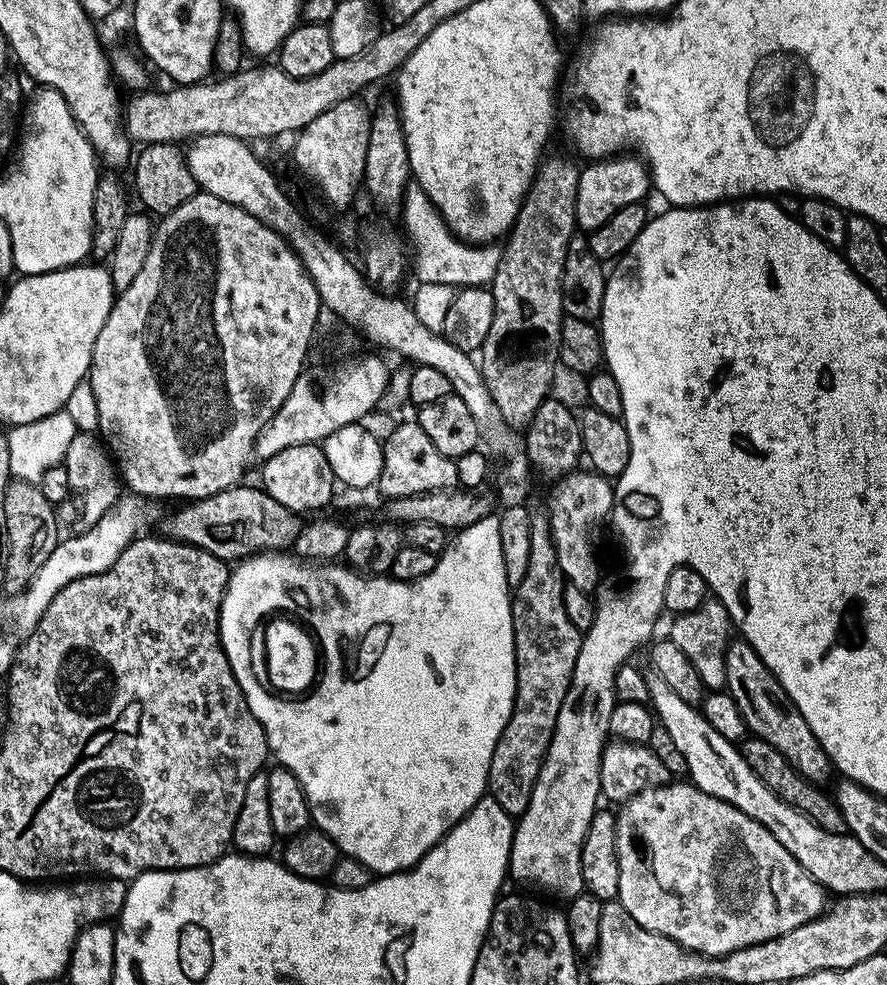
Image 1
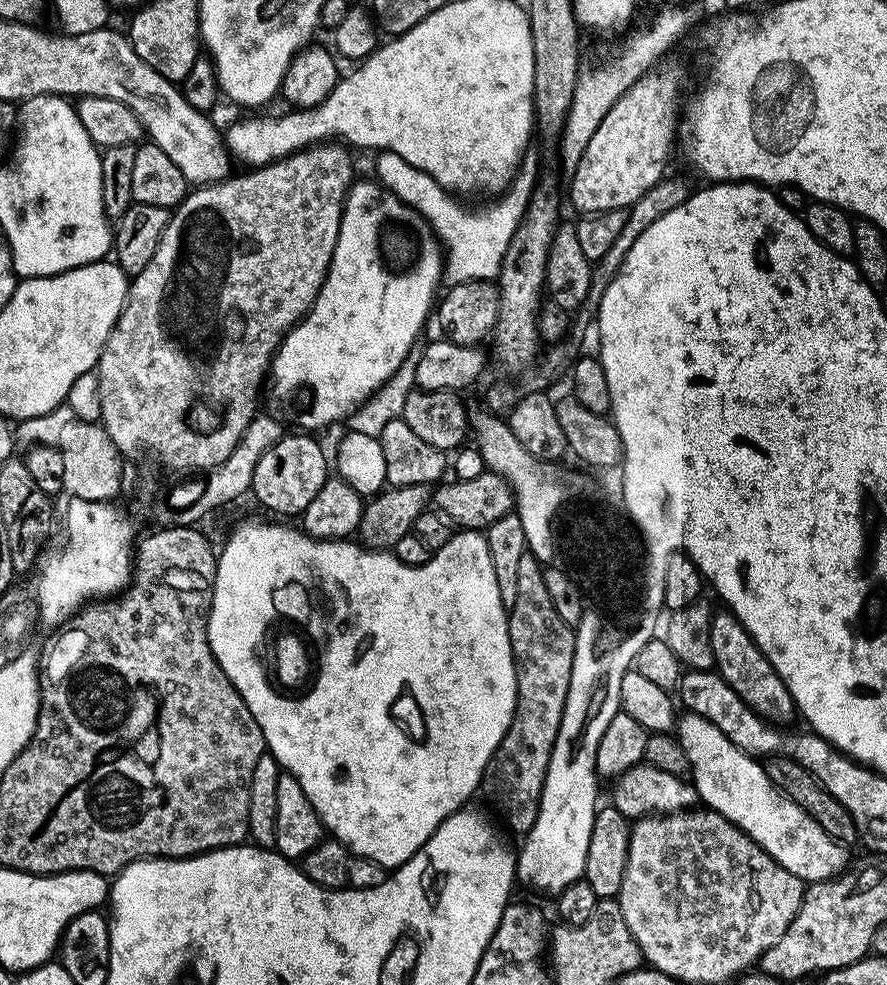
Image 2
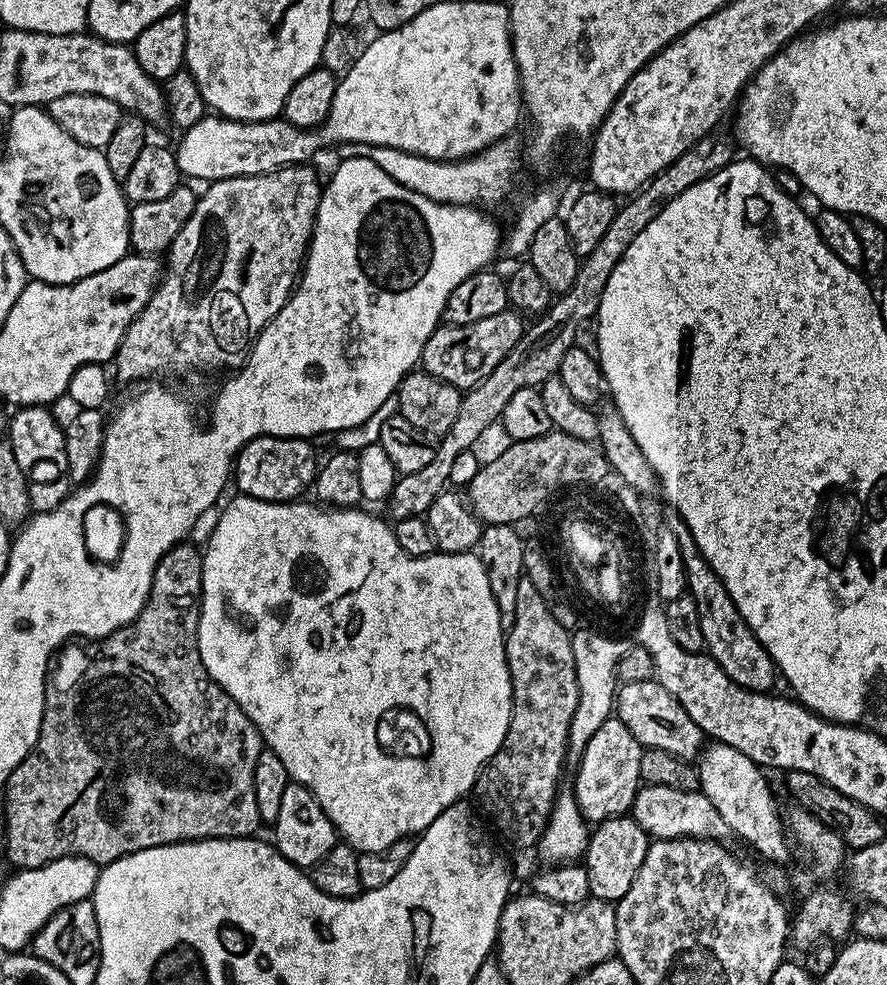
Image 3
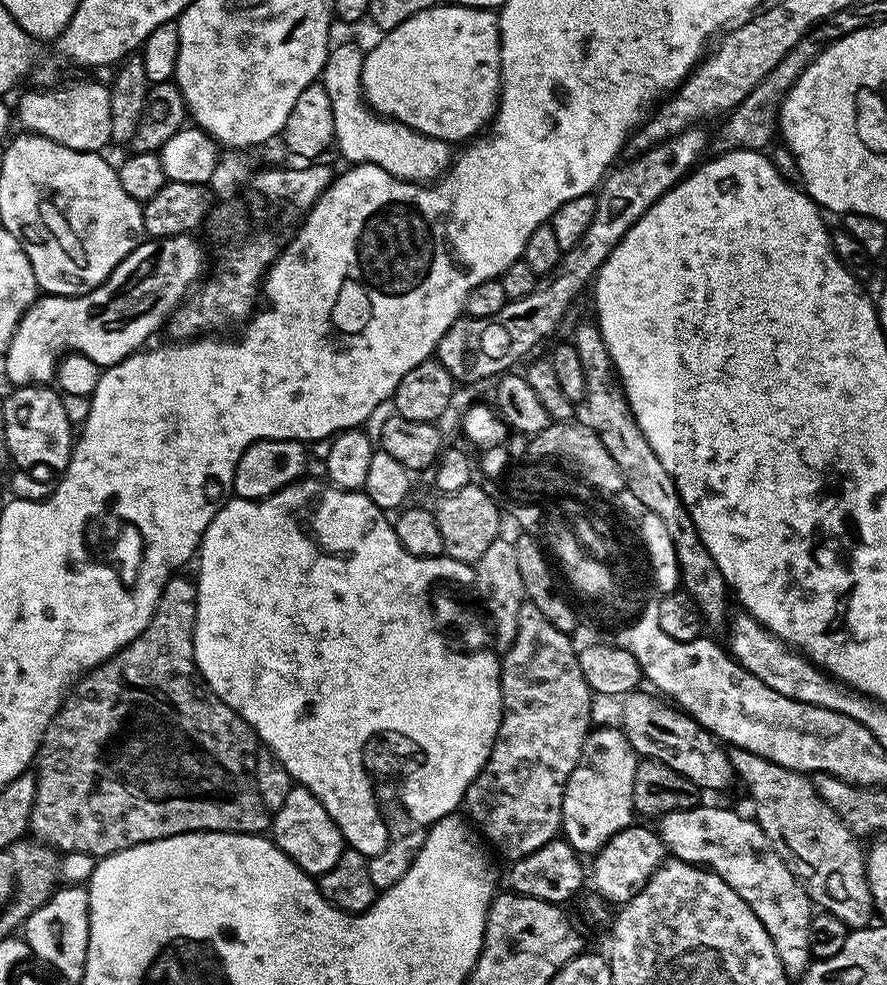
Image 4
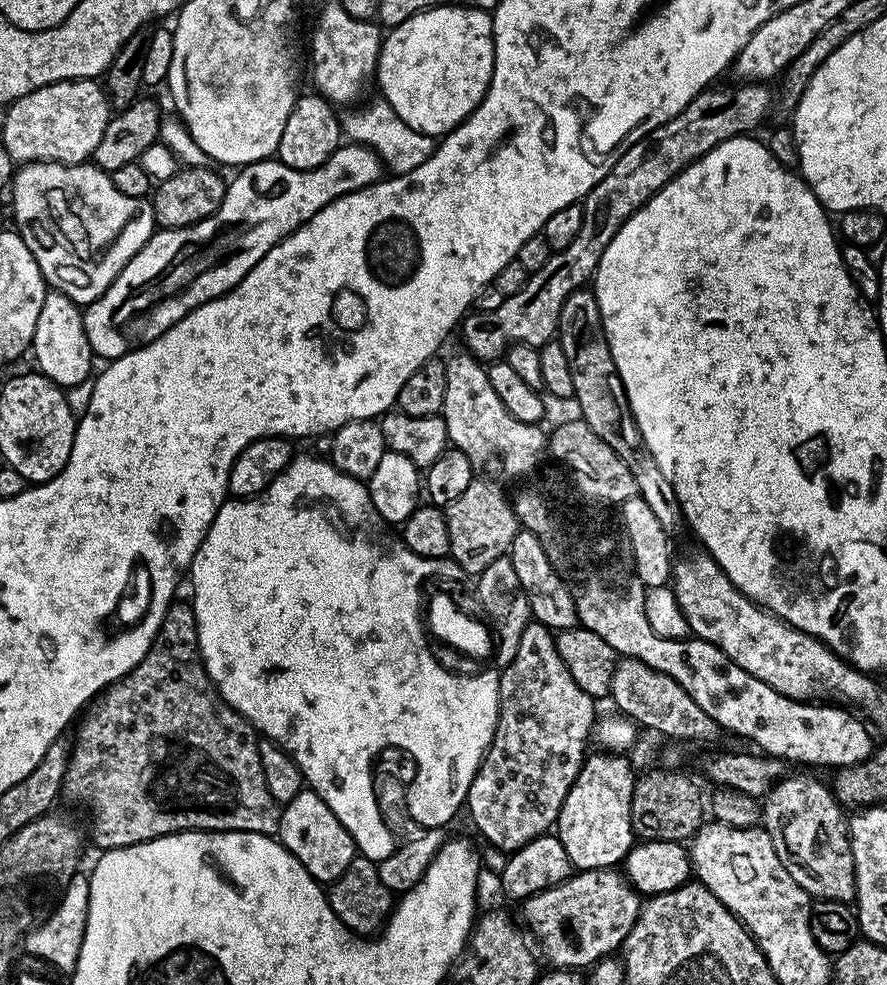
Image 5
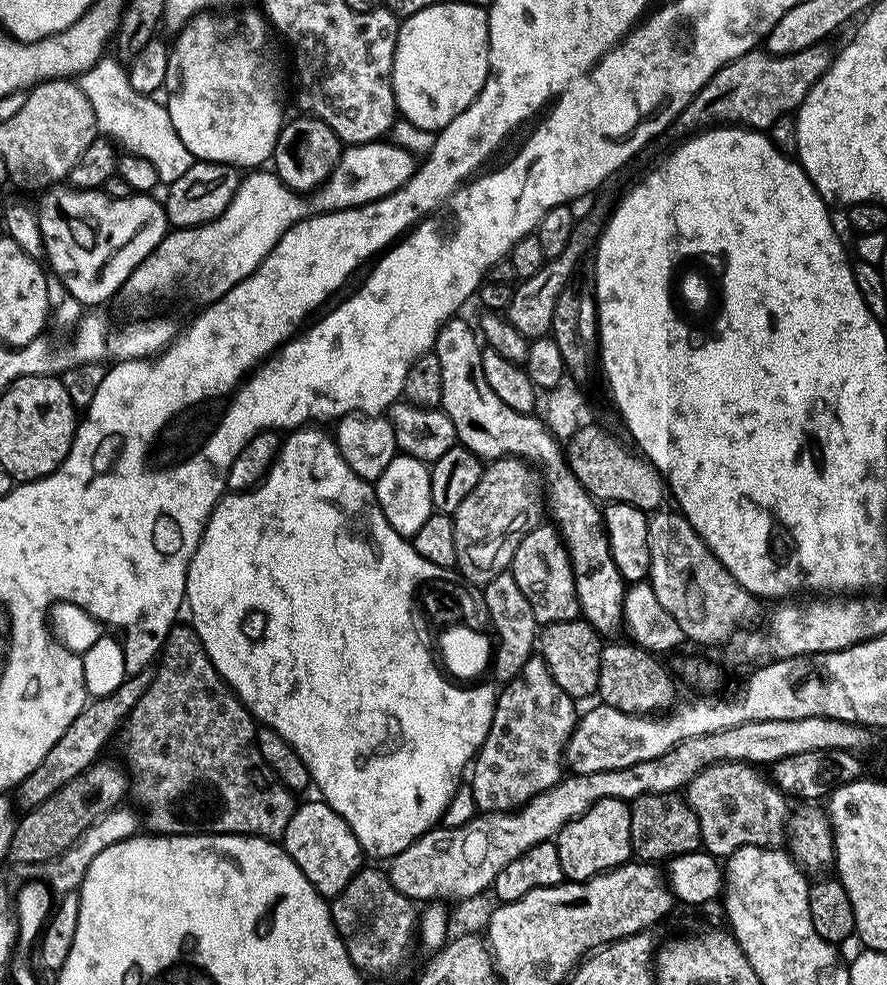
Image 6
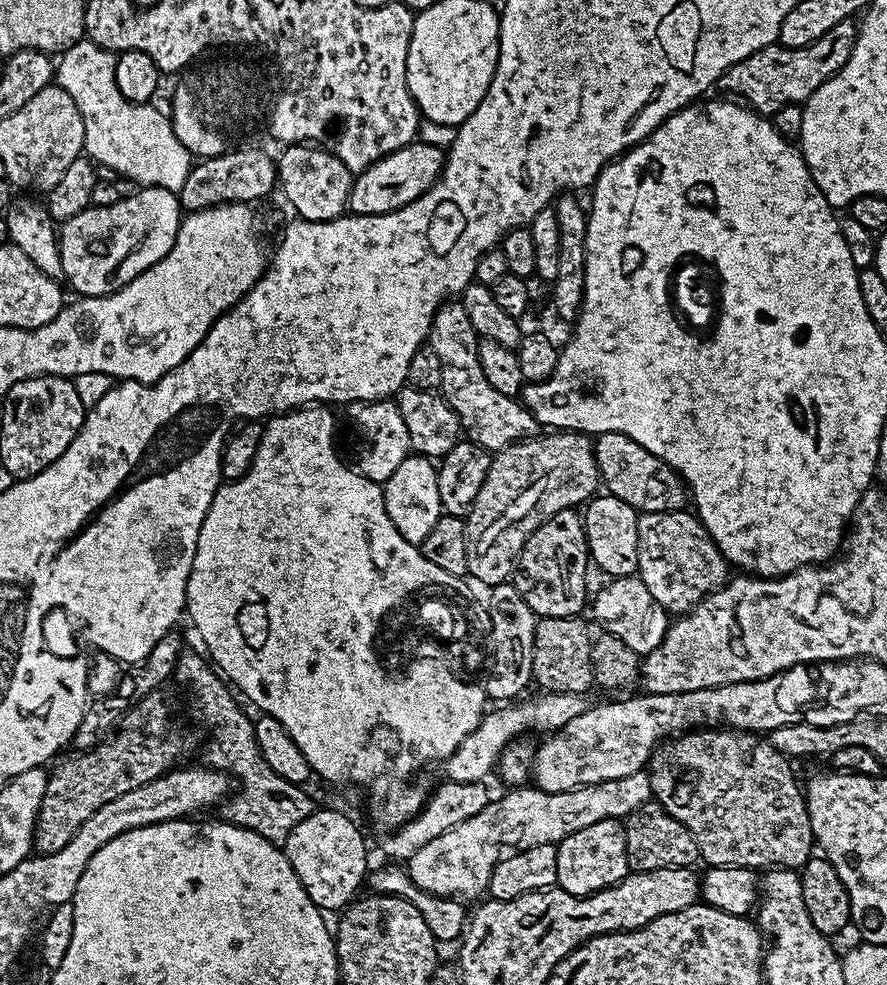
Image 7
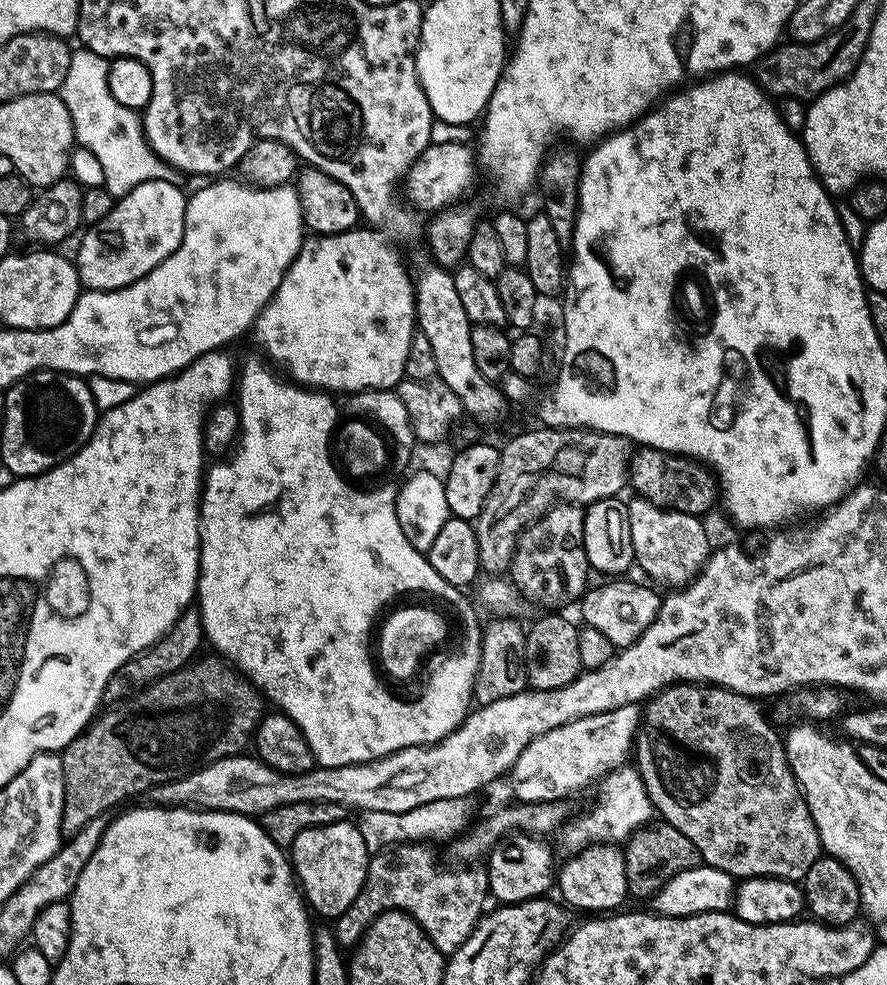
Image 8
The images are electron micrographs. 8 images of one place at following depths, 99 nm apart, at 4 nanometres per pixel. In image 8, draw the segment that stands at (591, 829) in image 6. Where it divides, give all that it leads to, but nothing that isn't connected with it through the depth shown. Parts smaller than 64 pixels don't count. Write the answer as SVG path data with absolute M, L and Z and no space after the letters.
M615 843L588 844L585 848L573 851L569 856L572 857L558 868L558 892L560 888L561 894L564 895L563 903L569 909L585 908L588 914L604 914L609 910L619 909L623 905L620 903L626 898L629 899L624 853Z

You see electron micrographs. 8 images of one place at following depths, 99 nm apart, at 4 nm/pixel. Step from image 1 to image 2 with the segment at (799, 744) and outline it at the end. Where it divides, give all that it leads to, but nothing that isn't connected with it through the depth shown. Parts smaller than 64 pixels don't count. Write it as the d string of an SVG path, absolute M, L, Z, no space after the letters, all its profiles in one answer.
M727 610L717 611L712 618L710 630L710 647L714 650L715 671L746 702L750 710L754 710L769 724L788 726L792 719L797 719L796 703L786 690L782 678L774 670L774 666L762 654L762 650L754 642L754 638L738 622L734 613Z

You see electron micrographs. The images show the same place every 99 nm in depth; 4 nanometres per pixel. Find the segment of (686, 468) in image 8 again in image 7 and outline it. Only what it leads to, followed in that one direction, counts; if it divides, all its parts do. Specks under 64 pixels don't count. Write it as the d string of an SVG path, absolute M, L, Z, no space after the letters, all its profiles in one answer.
M601 432L594 440L594 455L601 481L608 483L607 495L622 498L637 513L678 512L689 503L690 492L684 479L662 458L650 454L646 446L638 446L634 438L621 432Z

